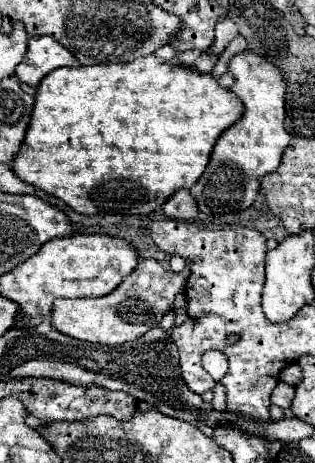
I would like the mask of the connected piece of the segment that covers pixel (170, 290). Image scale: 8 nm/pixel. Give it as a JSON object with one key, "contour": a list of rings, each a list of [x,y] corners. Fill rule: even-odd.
{"contour":[[[143,258],[139,260],[139,266],[127,276],[127,280],[123,280],[123,284],[107,296],[55,300],[51,310],[51,326],[65,336],[85,342],[99,342],[105,346],[131,342],[143,336],[149,328],[159,326],[163,312],[169,310],[175,296],[183,292],[185,280],[189,276],[186,267],[190,270],[191,266],[192,261],[187,259],[183,272],[169,272],[155,258]]]}

